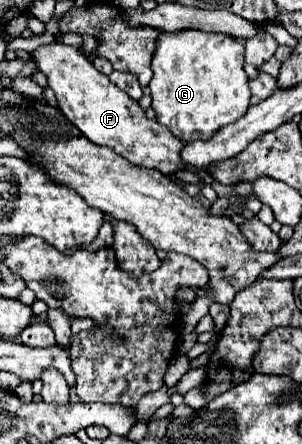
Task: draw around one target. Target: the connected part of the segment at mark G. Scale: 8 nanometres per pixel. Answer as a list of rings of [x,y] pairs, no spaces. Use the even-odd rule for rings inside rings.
[[[183,29],[175,33],[161,31],[161,35],[157,37],[153,59],[151,59],[153,79],[149,83],[151,97],[153,97],[151,107],[157,113],[157,121],[165,125],[183,143],[195,141],[195,139],[209,139],[223,125],[237,121],[241,115],[245,115],[249,107],[249,97],[251,97],[249,77],[243,65],[245,65],[245,45],[239,43],[233,35],[207,33],[199,29]]]

